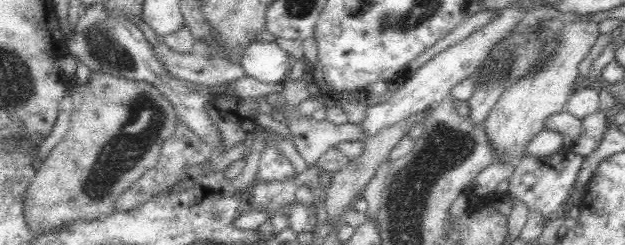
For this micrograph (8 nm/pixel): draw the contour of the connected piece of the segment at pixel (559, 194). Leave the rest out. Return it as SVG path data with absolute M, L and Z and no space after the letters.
M568 141L566 144L562 144L558 154L544 156L541 158L534 158L532 155L523 155L516 162L515 169L512 172L510 178L507 180L510 196L527 205L529 212L539 212L543 219L543 227L546 226L551 217L557 215L561 211L561 204L565 202L569 190L575 183L576 175L581 169L584 162L584 156L577 154L572 149L572 143Z

